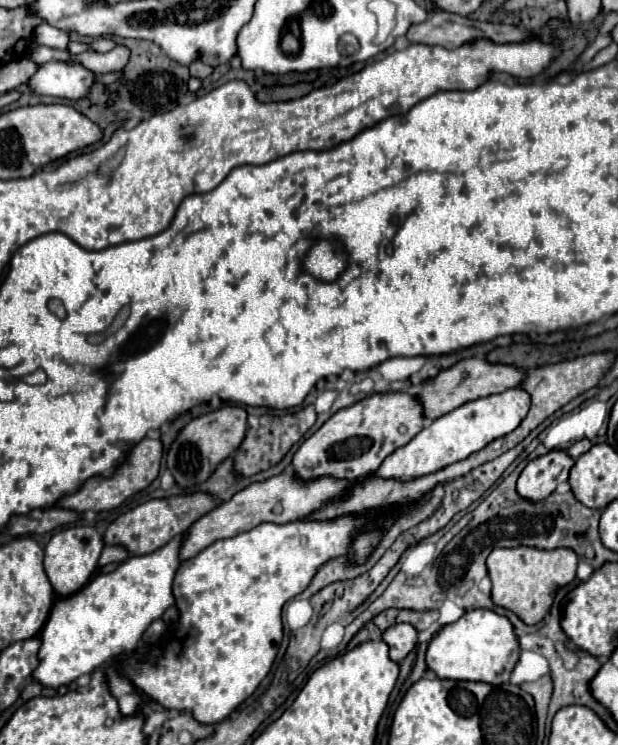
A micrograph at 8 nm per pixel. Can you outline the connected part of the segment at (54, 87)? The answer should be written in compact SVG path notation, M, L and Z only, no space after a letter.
M51 61L39 67L29 85L35 93L81 99L87 95L95 75L83 65L67 65L63 61Z

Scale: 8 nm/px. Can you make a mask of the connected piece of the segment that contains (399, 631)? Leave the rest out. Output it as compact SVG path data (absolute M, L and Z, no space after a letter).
M409 623L391 625L383 633L383 641L389 645L389 657L393 661L403 661L417 645L417 629Z

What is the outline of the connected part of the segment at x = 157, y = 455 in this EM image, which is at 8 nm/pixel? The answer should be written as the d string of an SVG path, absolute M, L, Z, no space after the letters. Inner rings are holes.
M145 437L141 443L137 443L129 453L125 463L121 463L115 471L115 475L111 477L93 477L89 479L77 493L63 497L57 505L65 507L65 509L73 509L73 511L109 511L119 507L125 499L129 499L131 495L147 489L159 475L159 467L161 467L161 457L163 457L163 443L157 437Z

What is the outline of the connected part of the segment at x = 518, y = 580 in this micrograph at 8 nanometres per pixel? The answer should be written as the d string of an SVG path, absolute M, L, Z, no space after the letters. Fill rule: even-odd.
M533 547L493 549L487 559L489 577L493 583L491 599L495 605L513 611L523 623L537 625L551 611L555 593L569 585L577 575L579 557L571 549L539 551Z

